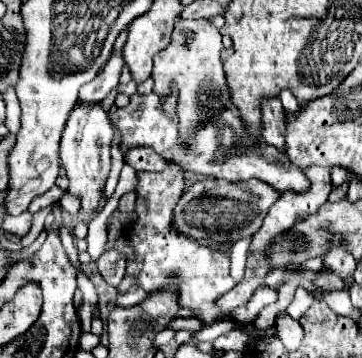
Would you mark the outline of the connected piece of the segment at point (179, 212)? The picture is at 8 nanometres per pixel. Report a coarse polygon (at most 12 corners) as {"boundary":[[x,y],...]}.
{"boundary":[[203,179],[185,189],[173,231],[237,241],[279,199],[271,185]]}

